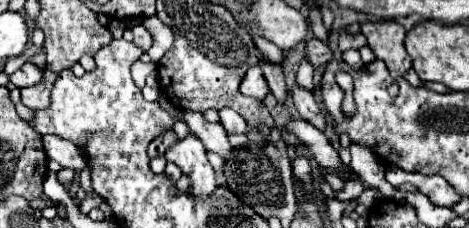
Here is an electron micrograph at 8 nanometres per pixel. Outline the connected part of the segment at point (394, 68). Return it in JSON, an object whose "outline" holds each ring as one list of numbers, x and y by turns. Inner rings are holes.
{"outline":[[396,21,382,23,362,23,360,25,364,37,368,39,368,47,374,51,376,59,384,61,392,79,400,79,412,67,412,61,404,49,406,31]]}

